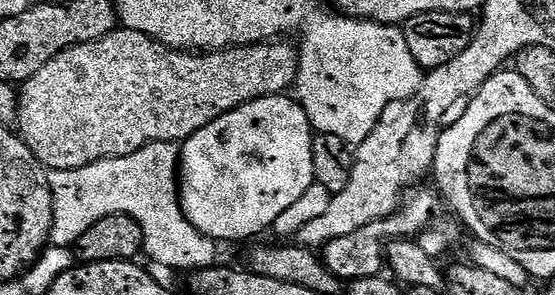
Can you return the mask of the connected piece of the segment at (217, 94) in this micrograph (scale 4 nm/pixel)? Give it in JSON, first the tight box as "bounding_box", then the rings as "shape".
{"bounding_box":[16,26,299,172],"shape":[[[121,26],[95,42],[80,44],[51,58],[39,74],[20,85],[16,127],[31,154],[54,172],[135,154],[135,150],[151,142],[183,142],[240,104],[288,93],[297,78],[299,55],[298,49],[289,44],[247,44],[198,54],[169,48],[147,34]]]}

